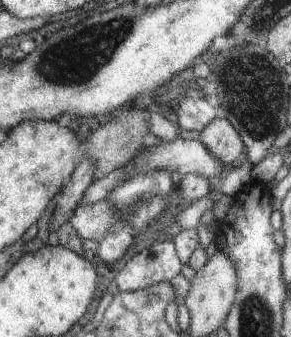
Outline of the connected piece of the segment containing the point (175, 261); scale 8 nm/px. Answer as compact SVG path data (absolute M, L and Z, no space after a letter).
M174 240L153 241L149 247L133 255L125 263L125 267L118 269L115 283L117 283L119 292L132 292L159 282L170 282L173 277L180 273L181 269L183 269L183 264L180 262L179 257L177 257Z

